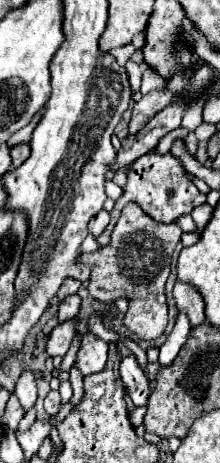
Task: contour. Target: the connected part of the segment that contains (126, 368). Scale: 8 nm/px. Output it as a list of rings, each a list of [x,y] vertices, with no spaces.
[[[132,354],[122,360],[120,376],[122,376],[122,382],[124,382],[126,392],[132,398],[132,402],[136,406],[146,406],[148,396],[150,396],[150,382]]]

